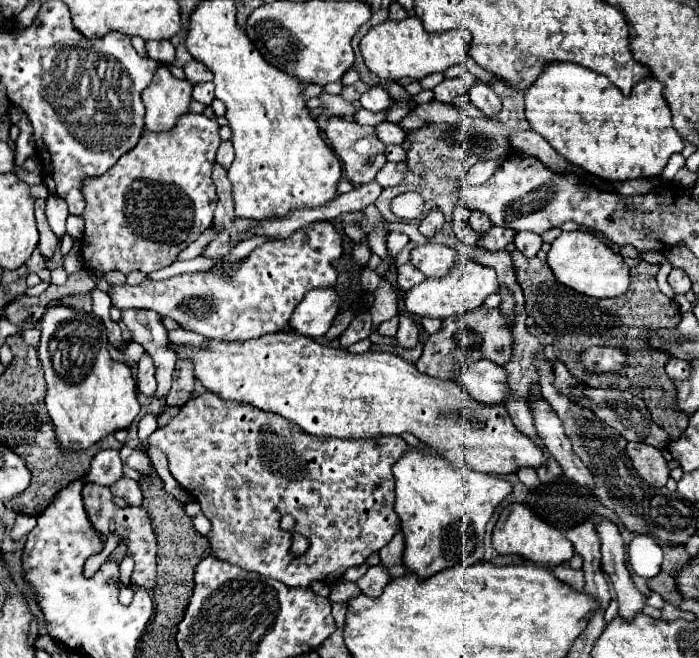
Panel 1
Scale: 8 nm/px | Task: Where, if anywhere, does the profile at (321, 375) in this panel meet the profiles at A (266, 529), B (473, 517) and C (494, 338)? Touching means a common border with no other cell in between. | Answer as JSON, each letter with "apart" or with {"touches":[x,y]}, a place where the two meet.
{"A":{"touches":[295,423]},"B":{"touches":[459,463]},"C":{"touches":[430,374]}}

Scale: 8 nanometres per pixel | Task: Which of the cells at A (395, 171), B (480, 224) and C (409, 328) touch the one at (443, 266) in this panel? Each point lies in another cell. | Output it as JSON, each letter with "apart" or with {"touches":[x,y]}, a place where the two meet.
{"A":"apart","B":"apart","C":"apart"}

